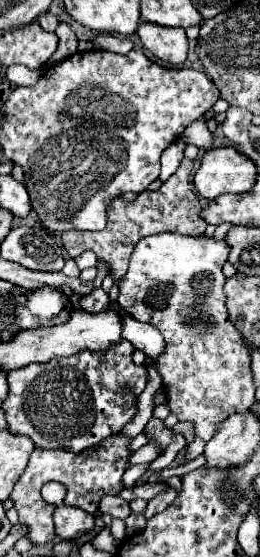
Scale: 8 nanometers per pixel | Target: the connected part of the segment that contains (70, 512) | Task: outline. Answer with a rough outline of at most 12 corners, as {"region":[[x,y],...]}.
{"region":[[77,507],[55,509],[55,531],[75,541],[95,529],[95,515]]}

